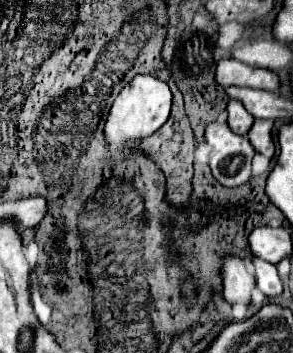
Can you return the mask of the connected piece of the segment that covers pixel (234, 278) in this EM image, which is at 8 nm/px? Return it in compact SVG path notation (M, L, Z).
M235 254L223 256L221 280L223 280L223 294L229 304L235 304L235 302L249 304L251 288L255 286L255 278L249 272L245 260L241 260Z

